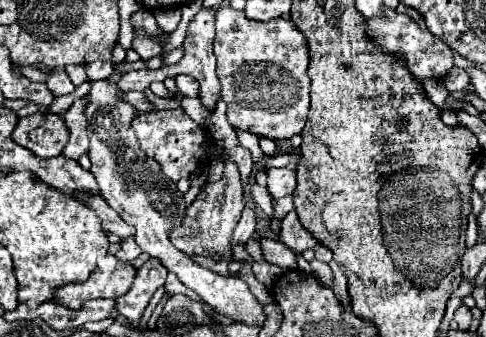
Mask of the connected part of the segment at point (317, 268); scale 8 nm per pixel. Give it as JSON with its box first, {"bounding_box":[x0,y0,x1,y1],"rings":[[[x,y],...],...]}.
{"bounding_box":[310,260,334,288],"rings":[[[312,260],[310,266],[312,266],[312,274],[314,274],[322,284],[328,282],[328,288],[334,286],[334,274],[332,274],[332,270],[330,270],[328,264],[324,264],[324,262],[320,262],[320,260]]]}

